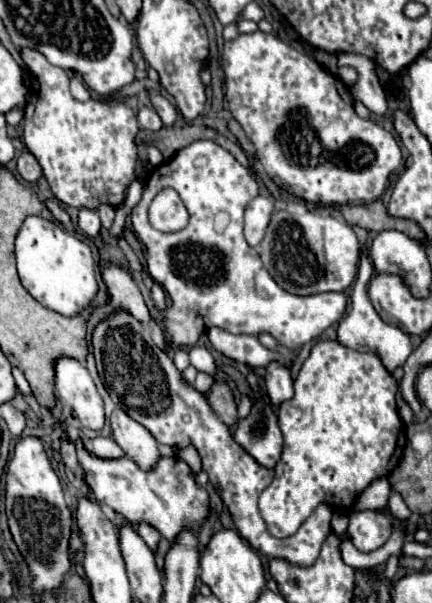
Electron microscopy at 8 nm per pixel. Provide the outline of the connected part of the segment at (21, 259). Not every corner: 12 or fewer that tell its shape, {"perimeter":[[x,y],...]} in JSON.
{"perimeter":[[24,219],[16,265],[26,291],[68,317],[98,291],[90,247]]}

